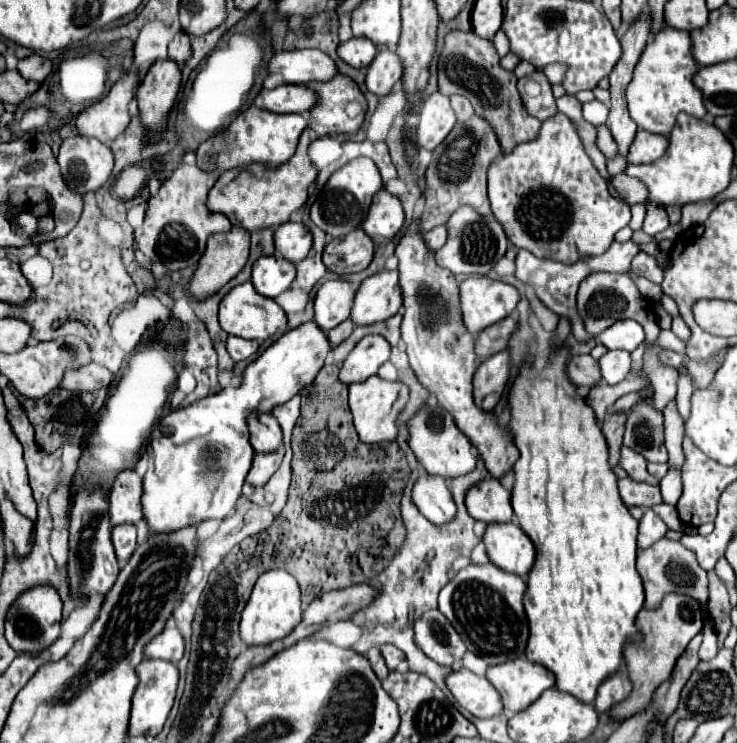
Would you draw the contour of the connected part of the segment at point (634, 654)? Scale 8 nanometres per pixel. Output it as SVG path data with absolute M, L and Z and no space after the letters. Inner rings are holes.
M666 595L662 605L656 611L646 611L642 609L636 619L636 627L642 633L640 643L628 643L624 647L624 663L628 677L632 679L632 695L628 695L628 701L616 703L616 707L610 709L610 719L622 723L624 719L646 711L648 703L652 703L652 695L660 683L672 675L672 667L680 653L686 649L690 639L700 633L702 629L702 619L700 619L700 603L692 597L686 595Z

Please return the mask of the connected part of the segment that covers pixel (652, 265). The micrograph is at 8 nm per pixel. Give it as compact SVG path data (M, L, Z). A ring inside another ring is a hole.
M638 253L632 261L632 273L640 275L640 277L646 277L654 283L660 283L662 281L662 269L658 267L656 263L656 257L648 255L648 253Z

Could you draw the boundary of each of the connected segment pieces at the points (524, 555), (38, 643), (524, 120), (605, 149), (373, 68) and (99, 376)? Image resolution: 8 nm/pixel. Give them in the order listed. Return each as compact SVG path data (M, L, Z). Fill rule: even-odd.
M490 523L482 537L490 561L514 575L526 577L536 551L530 537L516 523Z
M40 585L30 587L12 603L12 609L8 609L6 615L6 639L12 649L22 651L42 651L48 649L58 637L60 637L60 621L62 621L62 599L54 587Z
M450 31L444 39L444 49L438 61L438 85L440 93L444 95L464 95L466 99L470 99L474 111L492 125L502 151L508 153L518 143L536 139L542 123L528 115L516 89L516 75L502 69L498 61L500 57L492 41L480 39L472 31Z
M606 125L598 127L598 139L596 139L596 143L598 143L598 149L606 155L606 159L614 159L614 157L620 155L618 147L616 147L616 141L612 139L612 135L610 135Z
M382 49L378 51L376 59L368 65L366 85L376 95L388 95L392 91L392 85L400 81L400 77L402 77L400 57L390 49Z
M96 363L82 367L80 371L68 371L60 389L68 391L96 391L112 381L112 373Z

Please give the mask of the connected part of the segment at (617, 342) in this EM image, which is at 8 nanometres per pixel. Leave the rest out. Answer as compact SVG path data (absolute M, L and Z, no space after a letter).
M622 319L616 321L612 327L602 331L598 341L606 349L624 349L624 351L634 351L642 341L644 341L644 329L640 323L632 319Z

